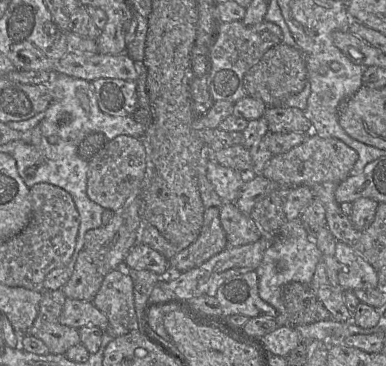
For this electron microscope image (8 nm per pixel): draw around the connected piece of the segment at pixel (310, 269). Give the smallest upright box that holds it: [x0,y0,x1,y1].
[256,220,321,327]

